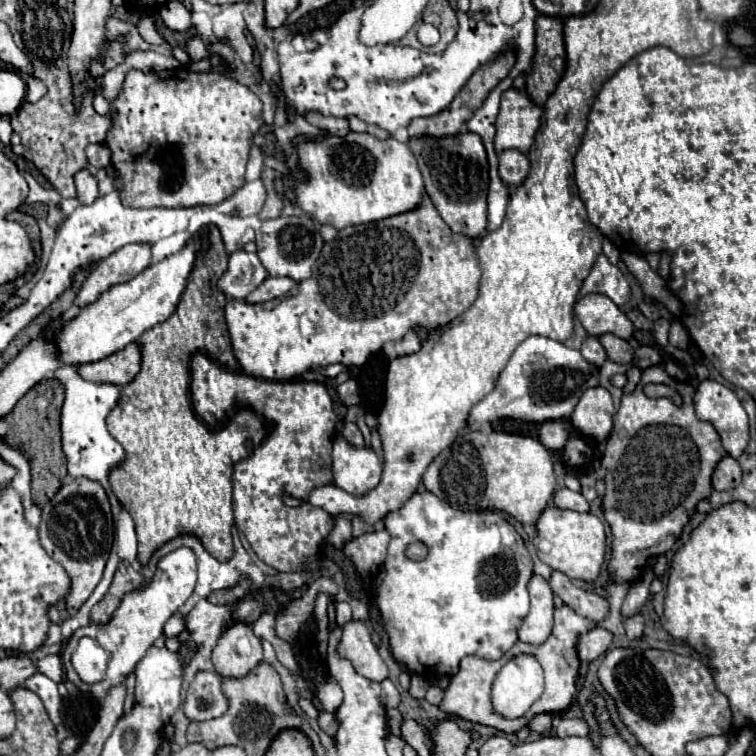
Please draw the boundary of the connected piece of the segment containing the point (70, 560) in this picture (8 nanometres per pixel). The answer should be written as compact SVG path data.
M69 478L61 490L43 506L39 538L47 554L55 558L71 576L71 592L65 598L69 616L73 616L79 606L83 606L83 602L91 596L91 590L95 590L99 584L113 536L115 526L109 498L103 486L91 478Z

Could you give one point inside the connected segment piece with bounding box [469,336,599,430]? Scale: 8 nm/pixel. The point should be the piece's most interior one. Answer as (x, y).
(542, 381)

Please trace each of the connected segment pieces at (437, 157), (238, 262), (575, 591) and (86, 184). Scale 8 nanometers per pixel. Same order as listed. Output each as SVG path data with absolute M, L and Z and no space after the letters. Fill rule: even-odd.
M475 132L455 134L455 136L419 136L409 138L419 170L425 180L425 190L435 204L437 212L445 224L467 238L477 238L487 228L487 186L489 186L489 164L483 140Z
M237 250L229 256L229 268L219 280L219 288L227 298L245 300L255 288L263 284L267 278L267 270L263 268L257 254L249 254L245 250Z
M553 572L549 586L553 594L557 594L567 606L571 606L579 616L589 618L593 622L601 622L607 616L607 600L593 592L587 592L575 586L563 572Z
M85 168L75 174L75 186L77 186L77 200L81 204L91 204L99 196L97 180Z

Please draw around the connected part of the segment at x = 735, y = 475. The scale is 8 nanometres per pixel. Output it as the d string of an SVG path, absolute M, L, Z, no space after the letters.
M725 456L719 466L715 468L715 474L713 474L713 490L731 490L735 486L739 486L741 482L741 468L739 468L739 462L731 456Z

